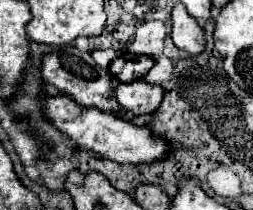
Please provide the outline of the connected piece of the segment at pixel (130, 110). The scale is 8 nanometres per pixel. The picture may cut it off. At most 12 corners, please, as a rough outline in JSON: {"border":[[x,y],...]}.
{"border":[[121,83],[115,99],[127,117],[153,113],[161,85]]}

